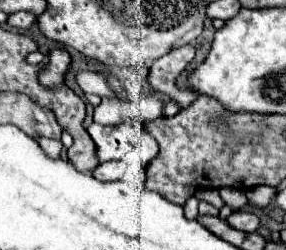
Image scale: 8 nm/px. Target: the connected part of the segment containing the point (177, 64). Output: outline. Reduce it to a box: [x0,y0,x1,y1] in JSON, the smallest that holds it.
[150,45,196,107]

